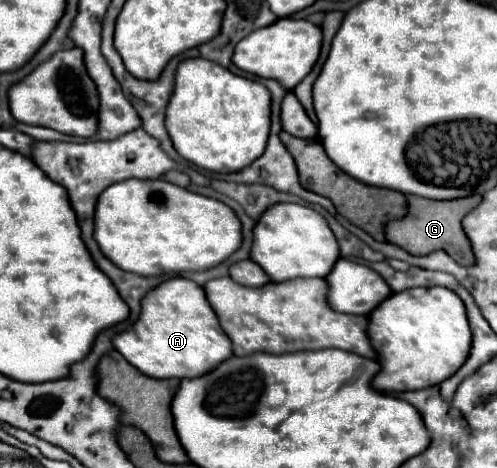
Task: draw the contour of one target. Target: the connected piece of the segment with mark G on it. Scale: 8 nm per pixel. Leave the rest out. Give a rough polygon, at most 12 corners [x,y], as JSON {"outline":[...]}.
{"outline":[[481,196],[407,198],[387,242],[417,256],[475,262],[461,220]]}

